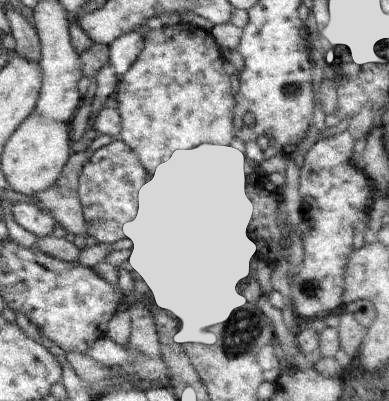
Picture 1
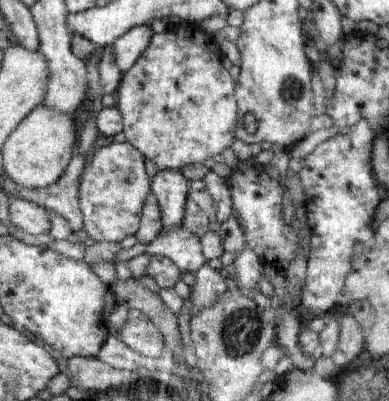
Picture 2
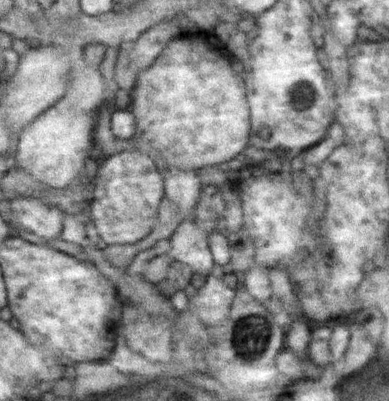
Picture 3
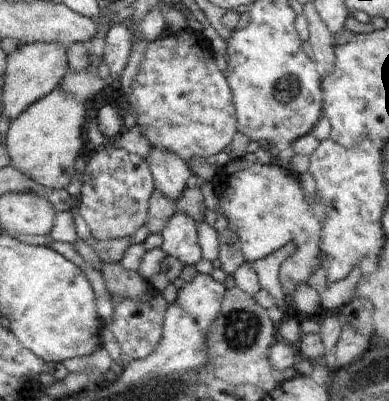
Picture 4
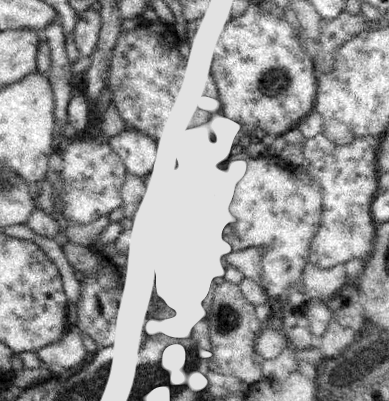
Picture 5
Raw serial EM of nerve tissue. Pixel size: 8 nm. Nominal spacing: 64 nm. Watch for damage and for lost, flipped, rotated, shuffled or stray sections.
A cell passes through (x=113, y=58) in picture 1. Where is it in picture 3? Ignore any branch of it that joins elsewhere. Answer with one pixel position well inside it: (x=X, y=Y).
(x=154, y=43)

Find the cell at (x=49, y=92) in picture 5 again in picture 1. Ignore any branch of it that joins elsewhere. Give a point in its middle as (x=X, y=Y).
(x=35, y=157)

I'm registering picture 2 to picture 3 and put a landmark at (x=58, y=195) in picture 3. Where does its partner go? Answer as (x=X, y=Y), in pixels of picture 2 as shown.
(x=46, y=192)

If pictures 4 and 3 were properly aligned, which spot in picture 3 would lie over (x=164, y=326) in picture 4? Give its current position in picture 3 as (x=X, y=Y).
(x=173, y=331)

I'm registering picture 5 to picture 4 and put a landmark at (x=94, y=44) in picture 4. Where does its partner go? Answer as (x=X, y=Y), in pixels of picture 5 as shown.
(x=61, y=33)

